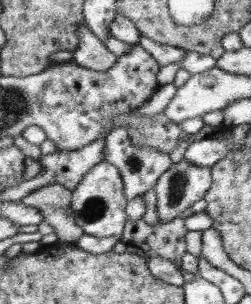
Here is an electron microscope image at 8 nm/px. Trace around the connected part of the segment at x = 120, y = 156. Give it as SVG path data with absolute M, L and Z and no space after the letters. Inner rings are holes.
M115 128L104 139L104 159L119 170L123 181L125 198L130 202L131 199L143 195L146 191L153 188L157 179L171 167L173 161L171 161L170 154L160 152L155 148L134 146L124 129Z

